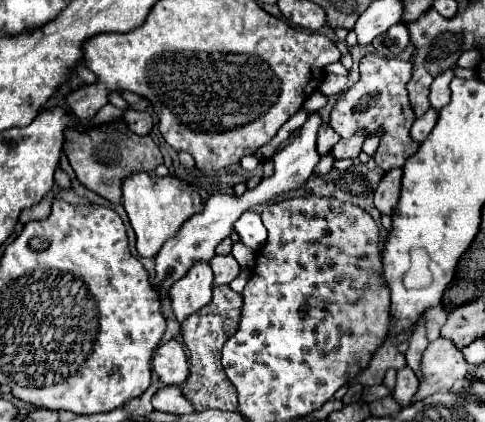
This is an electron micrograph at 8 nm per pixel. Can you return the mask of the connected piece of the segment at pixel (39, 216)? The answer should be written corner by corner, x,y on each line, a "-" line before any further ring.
44,198
40,204
22,210
20,222
26,224
26,222
30,222
30,220
46,220
46,218
50,216
50,212
52,212
52,202
50,202
50,198

